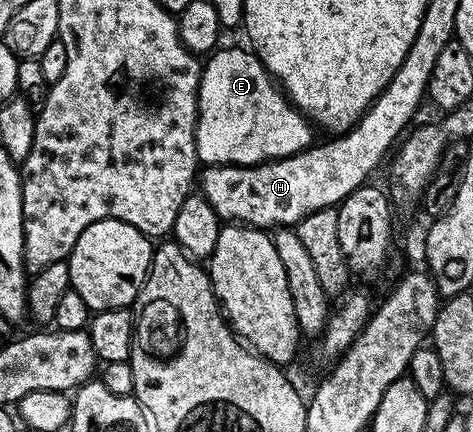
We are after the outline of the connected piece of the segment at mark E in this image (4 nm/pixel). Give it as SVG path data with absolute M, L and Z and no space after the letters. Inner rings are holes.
M222 48L206 57L199 73L199 121L195 127L198 163L262 164L265 160L284 160L312 147L311 121L280 91L254 51Z

